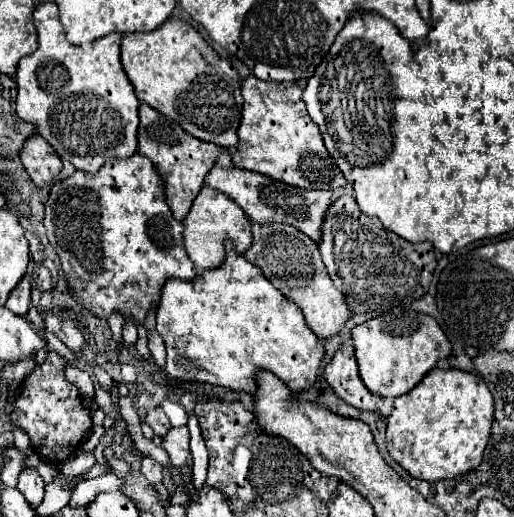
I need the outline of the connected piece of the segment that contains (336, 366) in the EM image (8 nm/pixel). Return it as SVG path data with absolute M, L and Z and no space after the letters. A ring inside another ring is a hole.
M342 344L332 360L324 368L324 378L332 386L332 390L348 404L360 410L376 410L378 396L366 390L358 376L358 366L354 358L352 344Z

